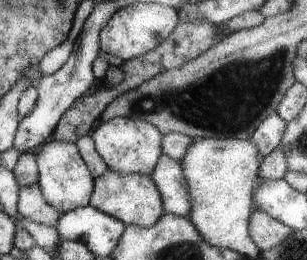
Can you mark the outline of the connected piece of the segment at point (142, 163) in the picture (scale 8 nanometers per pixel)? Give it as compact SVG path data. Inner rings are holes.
M114 117L107 121L99 120L90 130L96 152L108 169L120 174L138 173L148 175L156 166L161 155L161 132L144 121Z

